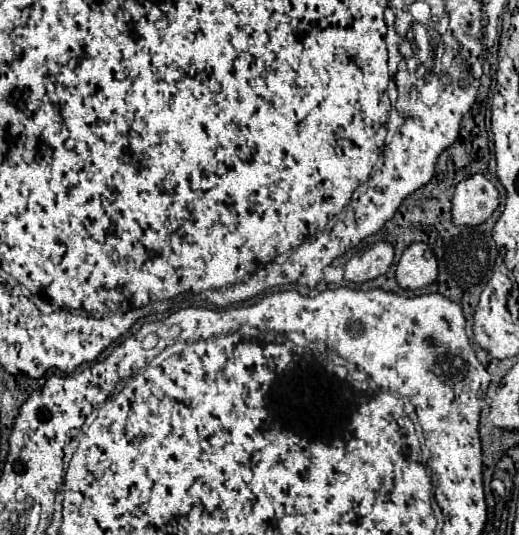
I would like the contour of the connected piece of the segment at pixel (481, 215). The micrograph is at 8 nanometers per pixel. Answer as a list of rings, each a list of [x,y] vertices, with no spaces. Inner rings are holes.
[[[482,173],[456,185],[452,199],[454,225],[480,225],[498,209],[498,191]]]

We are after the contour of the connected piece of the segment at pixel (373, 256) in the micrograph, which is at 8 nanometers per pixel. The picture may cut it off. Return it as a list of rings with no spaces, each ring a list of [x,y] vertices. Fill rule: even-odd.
[[[378,241],[364,253],[352,255],[344,267],[344,279],[352,283],[364,283],[384,275],[394,261],[394,247],[388,241]]]

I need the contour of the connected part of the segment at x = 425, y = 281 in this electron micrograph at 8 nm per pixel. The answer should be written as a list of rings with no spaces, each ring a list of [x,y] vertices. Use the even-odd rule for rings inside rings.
[[[412,243],[402,253],[396,279],[404,289],[422,289],[434,283],[438,277],[438,263],[434,251],[426,243]]]

